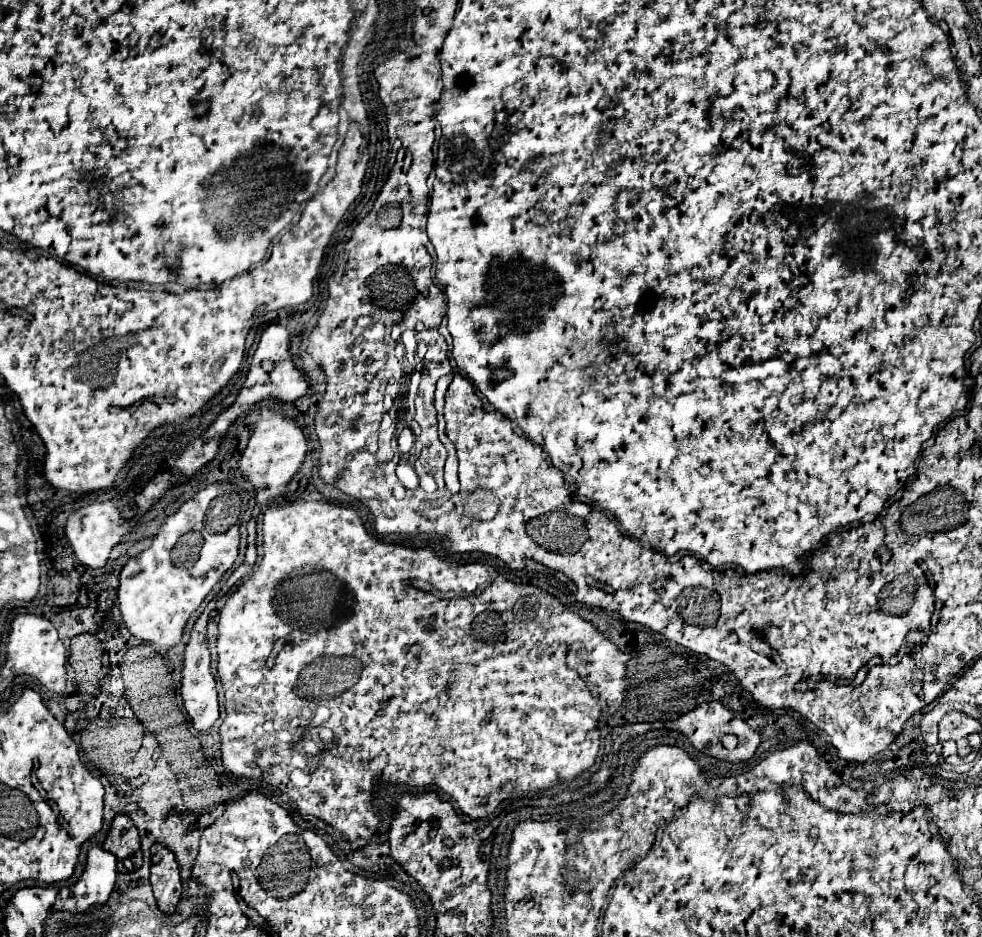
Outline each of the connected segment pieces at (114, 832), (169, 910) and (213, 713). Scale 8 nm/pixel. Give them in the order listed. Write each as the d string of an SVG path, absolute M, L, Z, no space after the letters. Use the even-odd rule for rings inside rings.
M125 815L115 817L111 831L107 833L107 839L103 843L103 849L117 857L117 867L121 867L119 873L135 871L143 863L137 827Z
M163 845L151 847L151 887L157 907L165 915L173 915L181 899L181 877L173 853Z
M213 599L207 605L207 609L201 613L201 617L197 619L197 623L191 631L191 641L183 653L183 685L181 685L183 705L185 705L185 711L193 723L193 727L201 733L209 731L213 727L213 723L219 719L217 689L215 689L215 679L211 675L211 653L207 649L207 617L209 617L209 611L215 609L215 603L217 603L217 599Z

